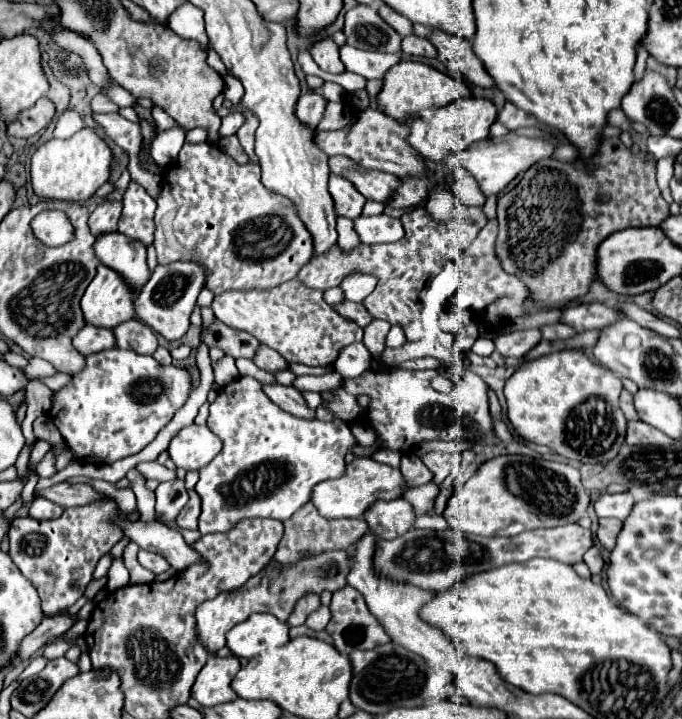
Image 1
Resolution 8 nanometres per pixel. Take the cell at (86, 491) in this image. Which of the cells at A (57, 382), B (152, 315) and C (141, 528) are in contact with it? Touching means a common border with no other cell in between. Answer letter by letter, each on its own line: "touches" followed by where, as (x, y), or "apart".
A: apart
B: apart
C: apart

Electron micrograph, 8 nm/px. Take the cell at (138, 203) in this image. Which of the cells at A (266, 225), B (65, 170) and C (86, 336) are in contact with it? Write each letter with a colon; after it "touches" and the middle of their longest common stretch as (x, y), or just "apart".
A: touches (153, 222)
B: apart
C: apart

